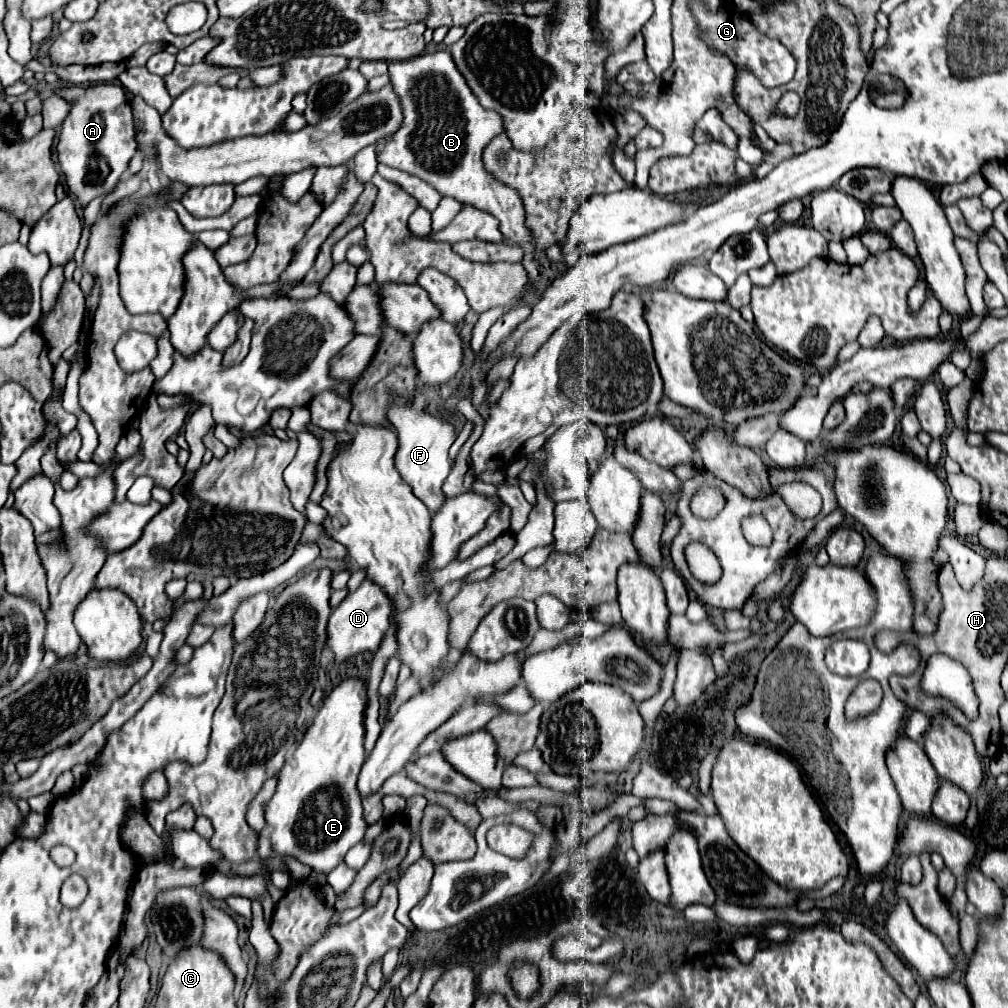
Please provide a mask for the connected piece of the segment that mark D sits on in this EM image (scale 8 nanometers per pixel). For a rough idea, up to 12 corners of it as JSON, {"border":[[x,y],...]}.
{"border":[[369,580],[327,622],[341,664],[375,652],[391,624],[391,598]]}

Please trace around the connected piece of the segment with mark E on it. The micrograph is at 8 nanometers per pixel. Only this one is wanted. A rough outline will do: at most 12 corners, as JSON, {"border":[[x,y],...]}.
{"border":[[367,684],[325,698],[265,808],[275,854],[331,872],[369,824]]}

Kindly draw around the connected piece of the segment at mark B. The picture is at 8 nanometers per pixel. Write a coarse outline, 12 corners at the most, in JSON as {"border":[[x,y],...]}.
{"border":[[451,52],[391,62],[403,124],[379,162],[493,214],[527,244],[519,192],[483,164],[505,130]]}

